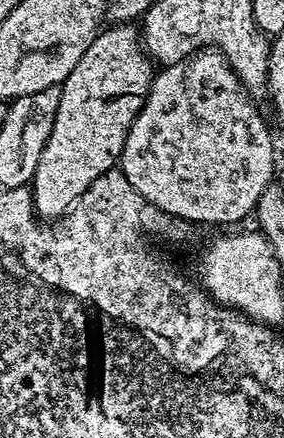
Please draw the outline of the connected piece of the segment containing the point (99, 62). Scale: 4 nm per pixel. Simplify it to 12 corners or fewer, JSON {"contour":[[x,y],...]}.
{"contour":[[134,25],[63,82],[37,164],[40,219],[118,163],[156,73]]}

